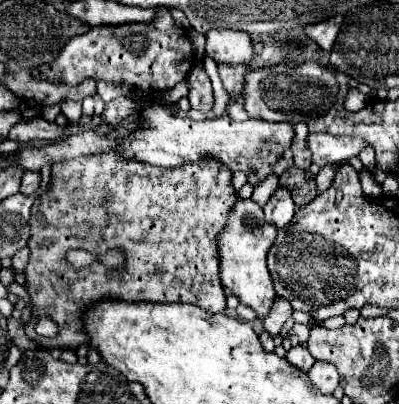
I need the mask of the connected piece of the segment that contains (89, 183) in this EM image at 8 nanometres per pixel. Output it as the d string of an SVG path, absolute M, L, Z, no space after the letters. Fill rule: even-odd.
M105 153L81 157L65 163L57 163L51 169L49 191L39 195L31 207L31 237L29 249L31 259L25 269L25 291L29 293L31 319L21 321L27 337L41 347L71 349L89 343L85 333L83 317L91 305L99 301L127 301L127 303L191 303L199 305L209 313L225 311L225 291L219 281L219 255L217 255L217 233L227 223L227 213L237 201L237 193L231 185L231 171L213 159L203 159L199 163L187 163L181 167L165 169L151 167L146 163L127 161L123 157ZM107 191L113 195L107 205ZM85 249L97 257L121 249L125 263L119 269L109 269L101 261L85 269L73 269L65 263L65 251ZM41 315L49 315L59 323L59 335L55 339L39 337L35 333L35 321Z

